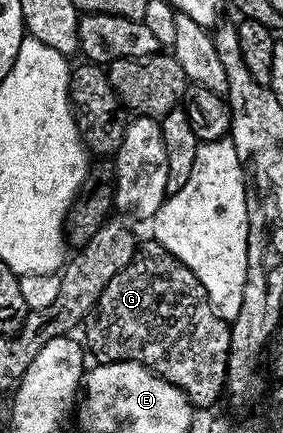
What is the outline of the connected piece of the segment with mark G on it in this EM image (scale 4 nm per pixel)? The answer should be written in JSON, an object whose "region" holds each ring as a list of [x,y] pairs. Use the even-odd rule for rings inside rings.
{"region":[[[150,238],[148,242],[142,241],[135,247],[132,262],[128,262],[128,266],[124,266],[124,270],[120,270],[120,274],[116,274],[116,278],[112,278],[112,282],[108,282],[108,286],[104,286],[104,294],[100,294],[100,298],[92,306],[92,310],[87,314],[84,321],[84,329],[86,328],[85,347],[95,357],[98,362],[116,362],[117,360],[135,360],[138,364],[143,364],[145,368],[151,368],[156,375],[164,378],[168,382],[172,382],[172,386],[179,388],[183,394],[188,397],[190,403],[195,409],[202,410],[209,404],[214,404],[218,400],[218,395],[223,395],[226,387],[226,363],[228,362],[228,354],[230,353],[230,342],[234,339],[234,327],[236,326],[237,316],[240,310],[232,310],[226,312],[223,308],[217,308],[214,304],[214,295],[206,288],[205,282],[200,282],[199,271],[197,266],[174,249],[165,249],[160,246],[157,240]]]}

